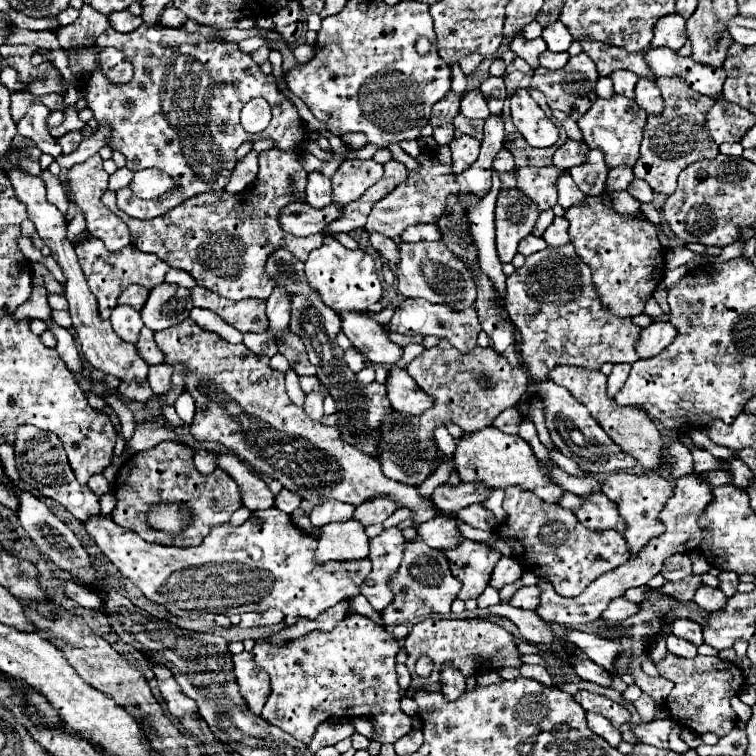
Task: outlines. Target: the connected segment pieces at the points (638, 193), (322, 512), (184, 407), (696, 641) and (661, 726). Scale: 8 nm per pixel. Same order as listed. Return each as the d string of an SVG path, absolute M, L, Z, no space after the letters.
M634 178L634 180L630 182L628 192L630 192L638 202L650 202L650 200L652 200L652 194L654 194L652 188L648 186L648 182L638 180L638 178Z
M324 502L312 508L310 520L316 528L320 528L330 522L346 522L352 518L352 512L354 512L354 506L348 506L342 502Z
M184 392L184 394L180 396L178 414L180 414L180 418L182 418L186 424L190 424L192 418L194 418L194 398L192 398L188 392Z
M686 618L676 620L676 624L672 626L672 634L678 636L678 638L684 638L688 642L692 642L694 646L700 646L704 642L700 626L696 622L692 622L692 620L686 620Z
M656 718L650 722L640 722L640 724L630 722L630 730L638 742L654 744L658 748L668 748L672 720L670 718Z

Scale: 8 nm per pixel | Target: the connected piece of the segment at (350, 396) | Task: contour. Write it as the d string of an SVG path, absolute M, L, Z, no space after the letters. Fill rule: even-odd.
M278 248L266 260L266 274L276 282L276 286L284 288L290 294L290 302L292 302L290 330L302 338L310 362L318 368L318 378L330 388L330 396L336 400L336 406L340 410L338 426L344 434L344 440L352 442L354 446L360 446L360 450L366 450L366 454L378 456L376 430L380 428L380 418L392 412L392 406L386 398L386 386L380 382L372 382L368 386L356 384L356 374L348 370L342 358L344 350L336 344L336 334L340 330L340 316L332 308L328 308L322 302L320 292L308 284L302 260L298 260L286 248ZM304 312L306 312L306 318L304 318Z

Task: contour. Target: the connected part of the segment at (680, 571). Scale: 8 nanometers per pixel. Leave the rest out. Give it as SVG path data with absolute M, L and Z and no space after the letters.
M672 554L670 558L666 558L662 574L666 576L666 580L680 580L692 574L692 562L688 554Z

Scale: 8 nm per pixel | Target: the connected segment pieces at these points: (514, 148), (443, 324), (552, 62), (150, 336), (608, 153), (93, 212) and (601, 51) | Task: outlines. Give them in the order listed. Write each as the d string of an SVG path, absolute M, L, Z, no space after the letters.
M508 106L504 108L504 124L506 124L506 140L504 140L504 148L512 152L516 166L548 166L552 164L552 154L567 140L567 134L563 127L559 127L559 138L557 142L550 146L550 148L532 148L522 134L516 130L510 110Z
M404 300L396 310L392 320L388 322L388 328L392 332L400 332L400 334L434 334L438 338L448 338L460 352L468 352L476 346L476 336L482 330L480 322L476 318L476 308L472 310L462 310L460 314L456 314L454 310L448 310L448 306L440 306L440 304L432 304L432 302L424 302L424 300Z
M546 50L540 56L540 66L550 68L550 70L556 70L556 68L562 68L568 62L568 58L570 58L568 52L550 52L550 50Z
M142 328L140 338L136 342L136 348L140 350L140 356L148 362L148 364L160 364L164 362L164 352L156 346L154 342L154 332L148 328Z
M614 94L608 100L596 100L592 108L578 120L578 126L584 134L584 142L590 148L604 152L608 168L616 166L634 166L638 160L638 148L642 142L642 132L646 126L646 112L632 100Z
M94 154L90 156L86 162L82 164L74 164L68 174L66 174L66 192L68 192L68 198L70 202L74 202L82 212L84 212L84 218L86 218L86 230L102 240L106 244L108 250L112 252L118 252L122 250L124 246L130 244L130 232L128 232L128 226L124 222L120 222L120 218L116 214L112 214L104 204L102 204L102 194L106 192L108 188L108 174L104 172L102 168L102 158L100 154Z
M586 36L580 40L580 46L596 62L600 76L608 76L608 74L612 74L612 70L624 68L624 70L632 70L640 78L656 80L656 76L648 70L648 66L644 66L642 52L634 52L632 54L632 52L620 50L616 46L608 46L606 42L590 40Z

